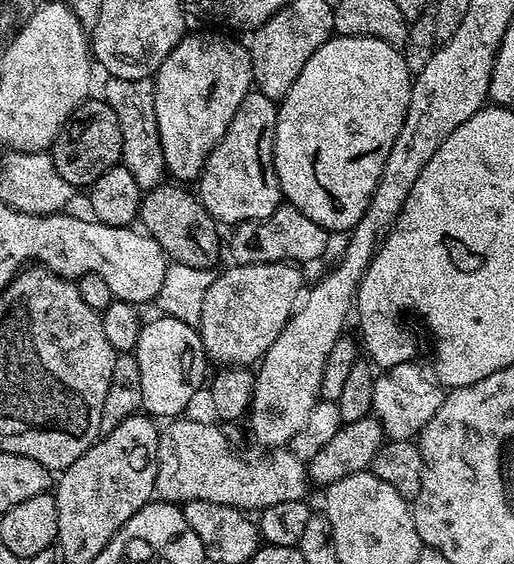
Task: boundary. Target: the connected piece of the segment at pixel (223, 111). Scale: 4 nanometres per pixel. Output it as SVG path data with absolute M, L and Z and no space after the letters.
M220 30L212 31L216 32L189 31L182 39L180 39L178 46L174 46L174 50L170 50L166 62L162 62L162 66L156 71L154 77L156 86L156 93L154 94L154 114L158 118L158 134L160 135L160 145L162 146L162 154L164 155L164 166L167 175L176 182L188 182L184 180L192 180L192 182L199 181L200 173L204 171L204 164L208 161L209 154L212 153L217 142L219 142L226 134L230 122L234 122L234 114L238 114L238 106L242 106L242 102L248 97L249 91L253 87L251 51L249 51L245 45L243 48L243 46L232 37L235 35L225 34Z

